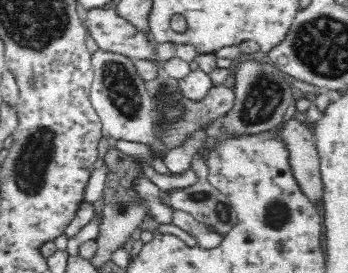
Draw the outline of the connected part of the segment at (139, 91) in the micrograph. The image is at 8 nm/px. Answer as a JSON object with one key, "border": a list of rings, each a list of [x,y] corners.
{"border":[[[99,49],[92,54],[94,78],[89,90],[90,104],[98,115],[101,131],[116,141],[143,143],[152,150],[152,157],[161,160],[171,147],[153,133],[155,111],[149,86],[133,67],[133,60],[124,55]]]}

